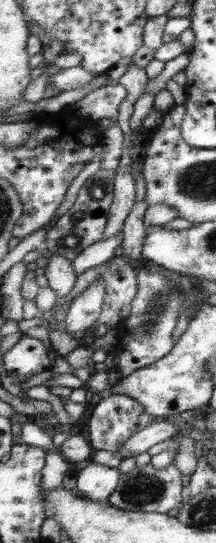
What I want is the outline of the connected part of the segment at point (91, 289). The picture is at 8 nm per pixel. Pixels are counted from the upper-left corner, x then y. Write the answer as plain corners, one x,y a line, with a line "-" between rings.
92,283
76,296
66,311
68,334
87,332
99,318
104,303
105,284

